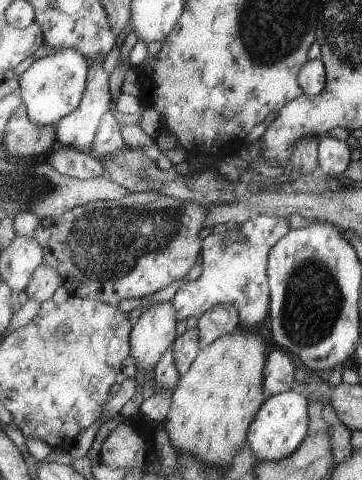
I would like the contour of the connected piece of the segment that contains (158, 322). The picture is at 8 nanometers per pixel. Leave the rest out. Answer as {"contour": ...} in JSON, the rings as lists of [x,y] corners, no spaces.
{"contour":[[[159,302],[147,311],[142,311],[130,335],[131,357],[136,366],[145,373],[166,355],[177,339],[178,317],[175,306],[170,302]]]}

